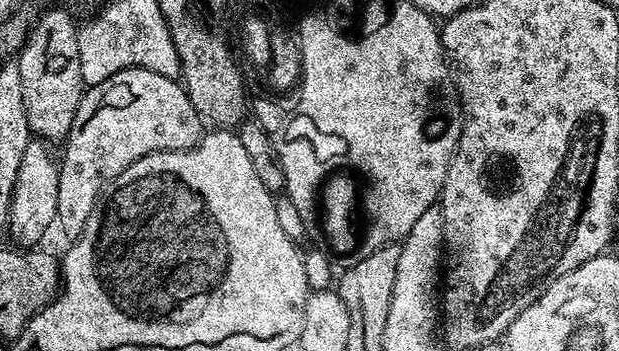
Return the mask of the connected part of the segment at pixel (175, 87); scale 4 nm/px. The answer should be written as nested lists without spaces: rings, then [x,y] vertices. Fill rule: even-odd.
[[[126,68],[103,84],[88,87],[62,145],[57,186],[58,227],[63,227],[68,237],[79,236],[105,189],[133,162],[154,152],[185,152],[198,146],[204,135],[205,121],[178,79],[144,68]]]

